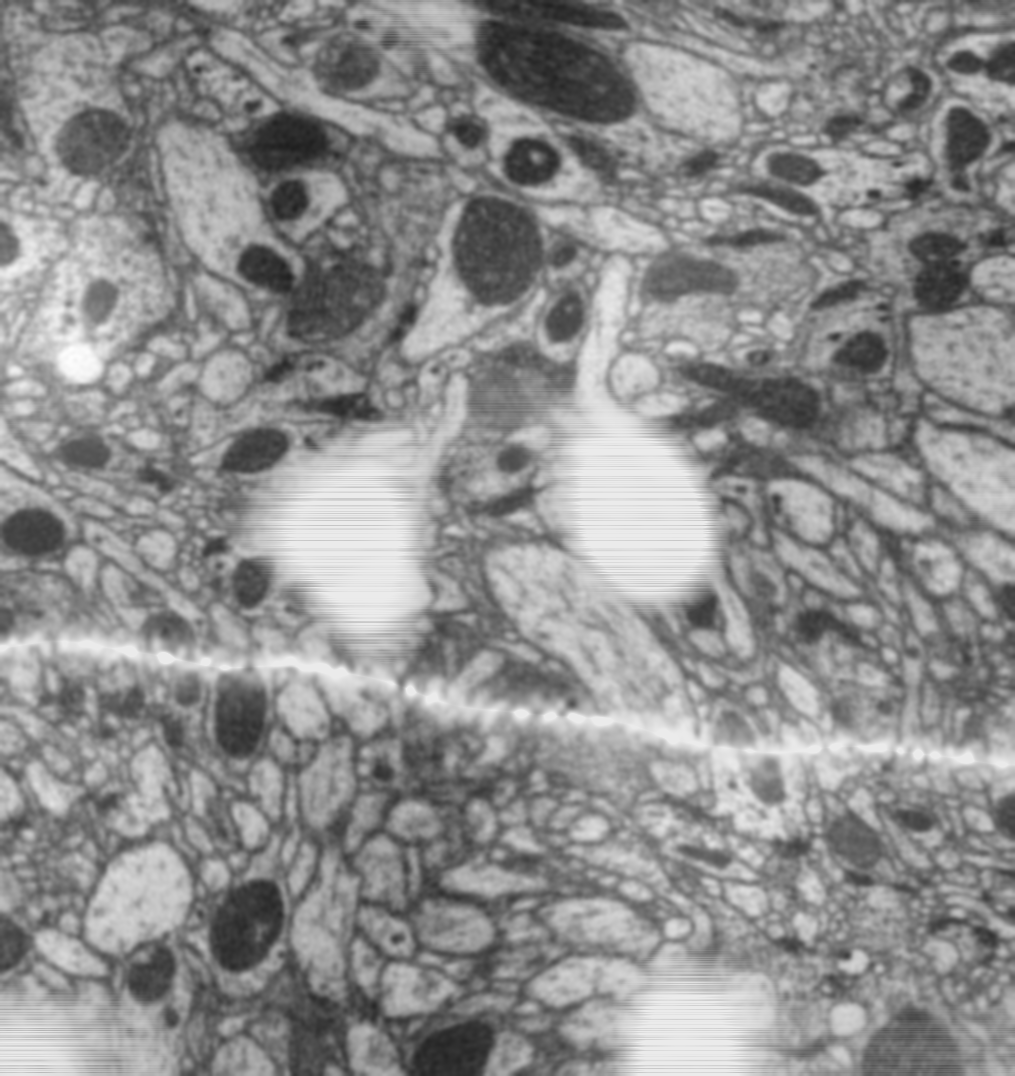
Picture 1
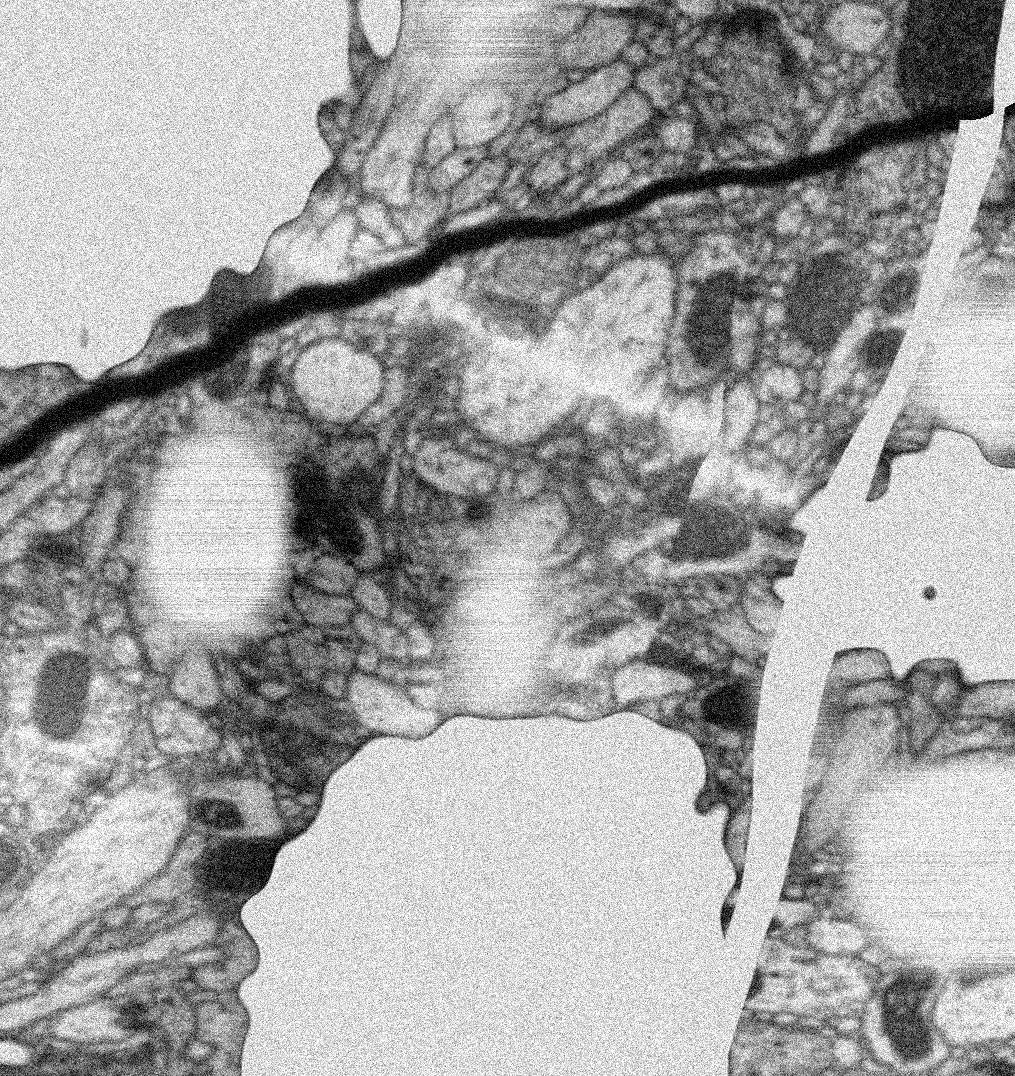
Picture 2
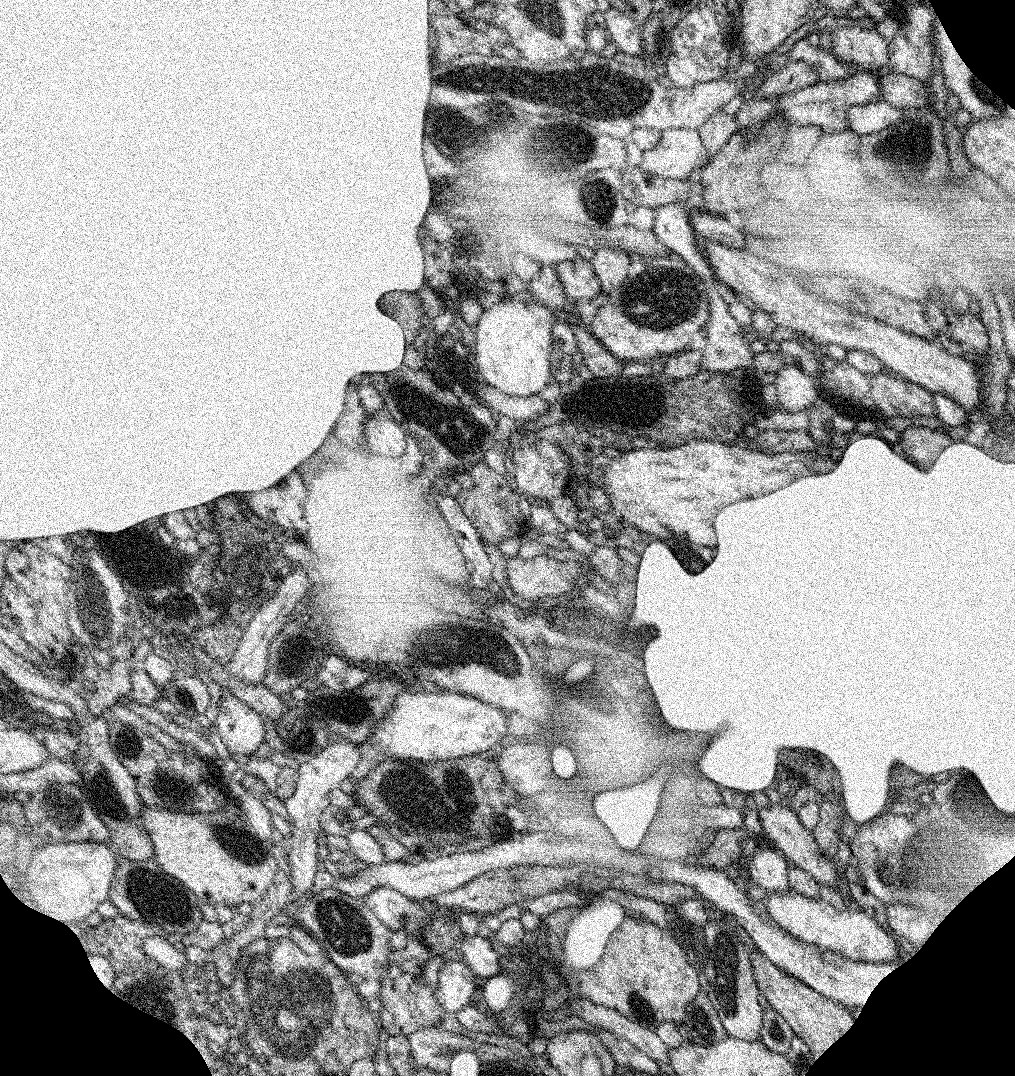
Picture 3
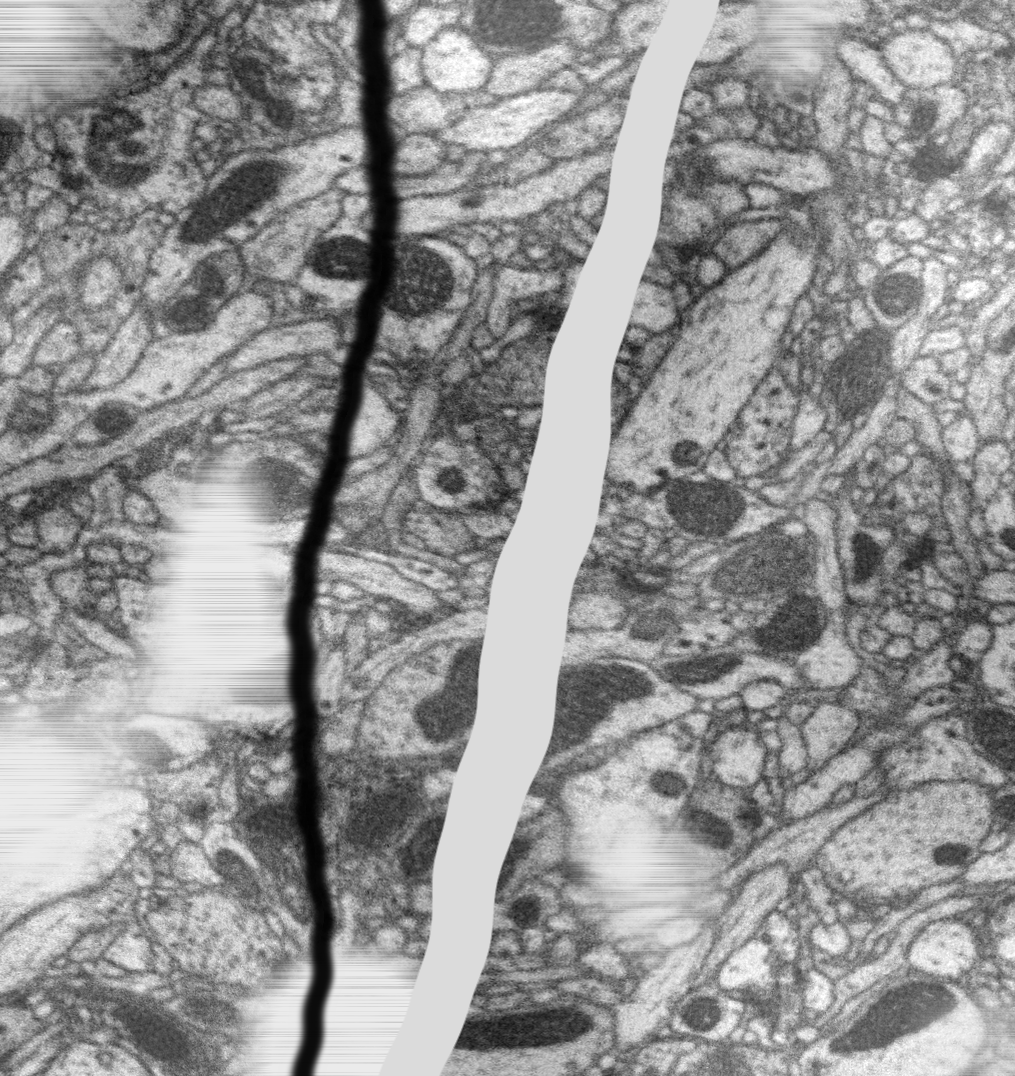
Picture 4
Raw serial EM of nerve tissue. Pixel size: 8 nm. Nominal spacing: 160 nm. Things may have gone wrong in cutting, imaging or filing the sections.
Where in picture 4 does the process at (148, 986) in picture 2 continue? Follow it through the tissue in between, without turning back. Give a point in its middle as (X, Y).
(89, 947)

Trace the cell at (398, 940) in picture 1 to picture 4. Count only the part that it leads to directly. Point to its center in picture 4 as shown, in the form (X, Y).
(421, 112)

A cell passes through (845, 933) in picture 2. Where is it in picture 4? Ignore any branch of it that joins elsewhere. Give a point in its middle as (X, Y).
(818, 993)

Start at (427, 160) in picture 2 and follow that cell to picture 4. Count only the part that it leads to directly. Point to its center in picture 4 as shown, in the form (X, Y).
(403, 75)

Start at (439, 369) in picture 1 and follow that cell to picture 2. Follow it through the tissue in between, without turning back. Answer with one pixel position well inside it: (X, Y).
(390, 642)

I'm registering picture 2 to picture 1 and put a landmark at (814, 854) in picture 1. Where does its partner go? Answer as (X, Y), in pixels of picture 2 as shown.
(784, 261)

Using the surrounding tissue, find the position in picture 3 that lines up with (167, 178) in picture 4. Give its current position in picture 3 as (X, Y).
(535, 33)

